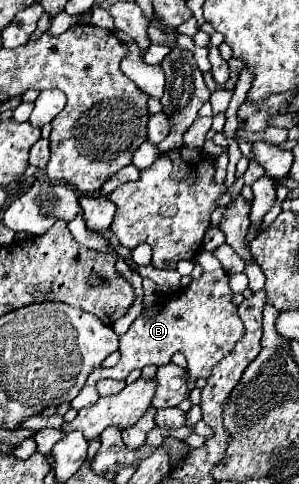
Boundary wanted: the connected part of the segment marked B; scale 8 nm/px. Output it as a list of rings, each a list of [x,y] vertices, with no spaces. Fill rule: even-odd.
[[[218,268],[214,272],[204,272],[198,280],[184,290],[172,292],[166,298],[162,296],[154,306],[146,306],[142,314],[132,322],[126,334],[120,336],[120,362],[114,368],[98,368],[88,378],[88,386],[94,386],[98,380],[114,378],[126,380],[132,370],[142,370],[144,366],[164,366],[172,362],[176,352],[182,352],[187,360],[188,390],[194,390],[194,378],[207,379],[213,367],[232,348],[238,338],[244,334],[244,324],[232,306],[232,290],[228,286],[228,274]],[[164,302],[168,302],[164,306]]]

